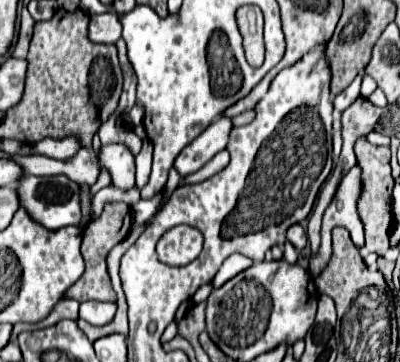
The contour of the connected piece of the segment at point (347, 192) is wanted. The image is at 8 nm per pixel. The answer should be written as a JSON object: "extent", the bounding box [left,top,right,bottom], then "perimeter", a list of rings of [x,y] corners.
{"extent":[322,165,364,247],"perimeter":[[[354,165],[340,181],[332,203],[328,205],[322,219],[322,247],[326,247],[326,235],[332,227],[342,225],[350,231],[352,241],[362,247],[364,245],[364,223],[358,215],[358,199],[362,193],[362,169]]]}

